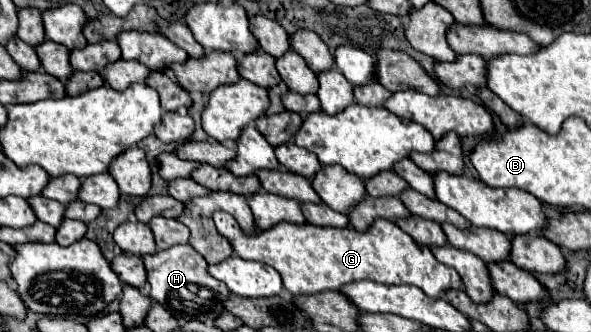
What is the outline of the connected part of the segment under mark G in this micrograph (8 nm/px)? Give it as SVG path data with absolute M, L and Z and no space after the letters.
M217 210L213 214L213 220L219 234L231 242L233 252L239 258L257 260L273 266L281 274L283 286L291 294L317 294L325 290L339 290L343 284L355 280L413 284L431 298L439 298L449 288L463 288L459 274L453 268L437 262L429 246L415 242L395 222L389 222L385 218L377 218L365 232L357 232L353 228L315 226L309 222L279 222L277 226L269 230L257 230L255 234L245 234L235 218L223 210Z

